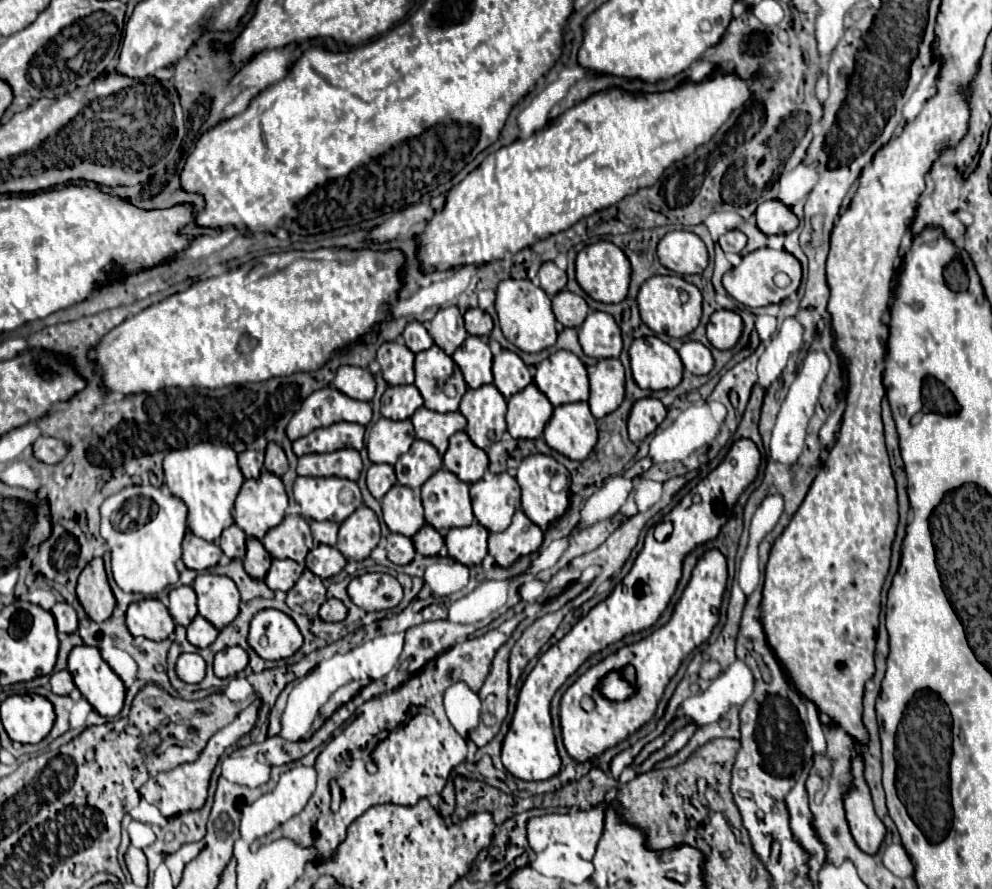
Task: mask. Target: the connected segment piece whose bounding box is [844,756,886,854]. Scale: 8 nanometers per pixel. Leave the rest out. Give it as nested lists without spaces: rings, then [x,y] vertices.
[[[856,756],[852,760],[852,772],[854,772],[854,790],[850,790],[844,798],[844,808],[846,808],[846,820],[850,824],[850,832],[856,840],[856,844],[864,852],[878,852],[886,828],[882,820],[876,816],[868,786],[862,778],[862,758]]]

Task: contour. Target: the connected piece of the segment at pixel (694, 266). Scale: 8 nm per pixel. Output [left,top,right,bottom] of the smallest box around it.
[658,230,708,274]

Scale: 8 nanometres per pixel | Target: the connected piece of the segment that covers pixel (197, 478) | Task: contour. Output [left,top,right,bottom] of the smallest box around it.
[164,442,244,542]

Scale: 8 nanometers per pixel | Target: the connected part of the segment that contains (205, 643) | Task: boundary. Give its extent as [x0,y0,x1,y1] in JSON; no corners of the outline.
[186,616,218,648]

